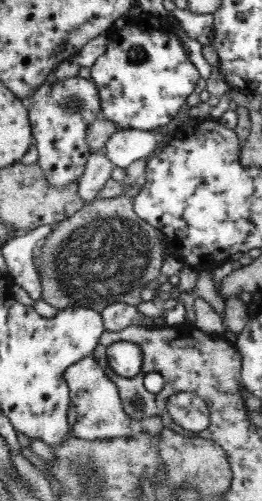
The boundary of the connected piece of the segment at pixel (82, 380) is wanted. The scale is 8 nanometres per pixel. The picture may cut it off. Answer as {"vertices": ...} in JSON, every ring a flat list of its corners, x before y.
{"vertices":[[93,355,85,361,69,365,64,372,71,403,76,406,77,420,71,427,72,433,82,439,106,439,109,437,124,437,136,432,135,420,128,416,120,399,118,387,108,374,104,373,102,365]]}

